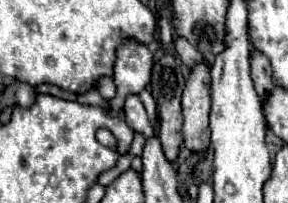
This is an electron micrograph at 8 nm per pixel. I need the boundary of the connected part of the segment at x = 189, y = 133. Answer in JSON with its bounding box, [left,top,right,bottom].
[183,63,209,151]

